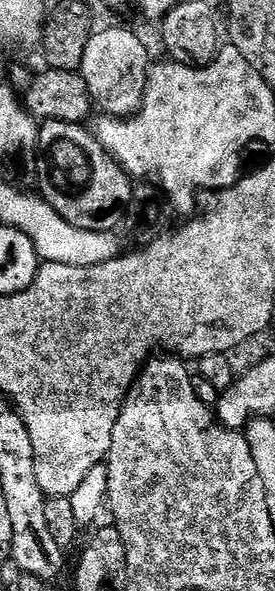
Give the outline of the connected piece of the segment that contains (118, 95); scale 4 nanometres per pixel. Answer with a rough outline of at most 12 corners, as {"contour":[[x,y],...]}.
{"contour":[[125,29],[94,32],[80,74],[110,118],[136,116],[151,58]]}

